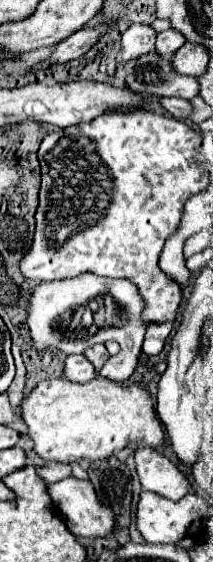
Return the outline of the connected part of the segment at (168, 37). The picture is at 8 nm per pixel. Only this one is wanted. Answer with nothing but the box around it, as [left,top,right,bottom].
[156,29,186,55]

